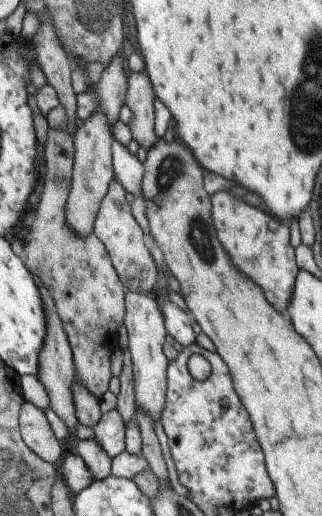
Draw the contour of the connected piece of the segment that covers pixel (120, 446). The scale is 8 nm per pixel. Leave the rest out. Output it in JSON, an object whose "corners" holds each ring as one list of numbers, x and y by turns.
{"corners":[[115,409,102,414,92,432,93,441,110,460,125,451,125,425]]}

